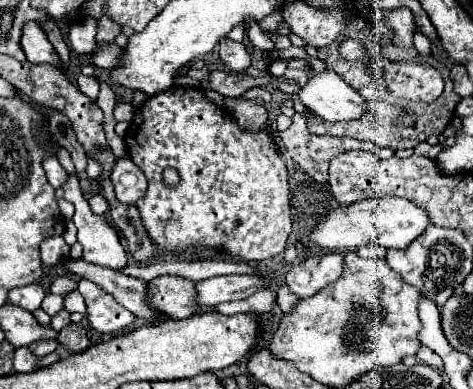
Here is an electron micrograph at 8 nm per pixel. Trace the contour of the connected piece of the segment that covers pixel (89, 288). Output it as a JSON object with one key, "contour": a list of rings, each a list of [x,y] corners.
{"contour":[[[79,279],[77,291],[83,295],[87,313],[85,319],[91,329],[97,333],[113,333],[133,323],[135,315],[121,307],[109,293],[105,293],[101,287],[97,287],[89,279]]]}

